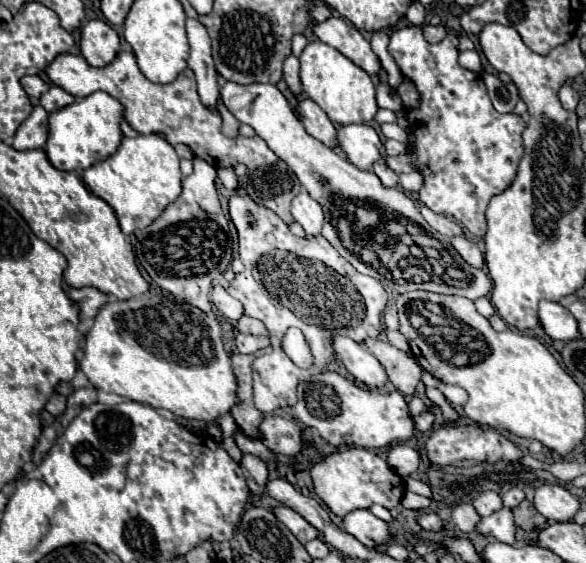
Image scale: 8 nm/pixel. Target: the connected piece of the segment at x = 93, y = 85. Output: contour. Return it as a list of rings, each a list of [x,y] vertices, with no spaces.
[[[120,51],[118,57],[102,69],[90,67],[86,63],[86,59],[80,55],[58,55],[46,67],[46,73],[54,85],[66,89],[66,93],[70,93],[74,97],[82,99],[96,91],[104,91],[104,93],[112,95],[126,107],[124,117],[138,133],[144,133],[144,135],[158,133],[160,137],[166,137],[166,141],[170,145],[184,143],[192,149],[192,153],[196,157],[208,161],[216,169],[222,169],[228,165],[236,167],[238,163],[244,163],[248,169],[278,163],[276,153],[270,151],[270,147],[260,137],[252,137],[252,139],[242,137],[242,135],[226,137],[222,133],[222,117],[218,111],[206,109],[202,105],[198,91],[196,91],[194,73],[190,69],[184,69],[176,77],[176,81],[172,81],[168,85],[158,85],[158,83],[148,81],[142,75],[142,71],[130,51]]]

